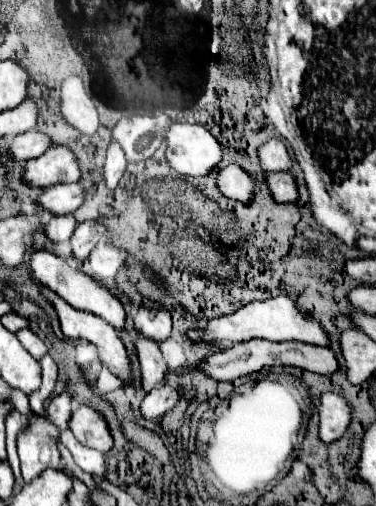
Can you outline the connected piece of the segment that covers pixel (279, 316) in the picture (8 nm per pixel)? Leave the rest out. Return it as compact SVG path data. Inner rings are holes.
M277 296L277 298L265 300L265 302L251 302L251 304L243 306L241 310L237 310L235 314L207 320L207 326L205 328L189 330L187 332L187 340L191 344L217 344L217 346L227 346L227 344L245 342L245 340L251 340L251 338L269 338L273 342L297 340L297 342L307 342L307 344L317 344L317 346L327 346L329 344L329 338L323 332L323 328L319 324L307 322L299 314L295 302L291 302L289 296Z

